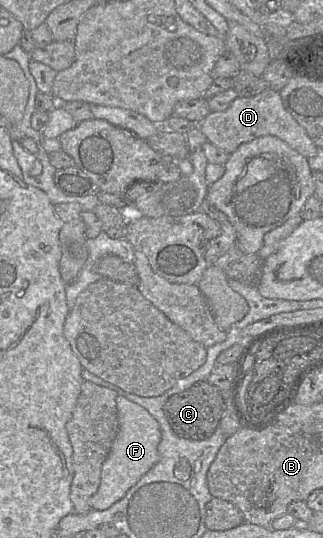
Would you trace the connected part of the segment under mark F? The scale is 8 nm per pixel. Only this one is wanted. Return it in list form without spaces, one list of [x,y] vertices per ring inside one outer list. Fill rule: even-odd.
[[[119,395],[116,397],[118,433],[102,465],[100,485],[90,497],[94,510],[106,510],[121,500],[159,460],[158,445],[161,431],[157,420],[143,407]]]

